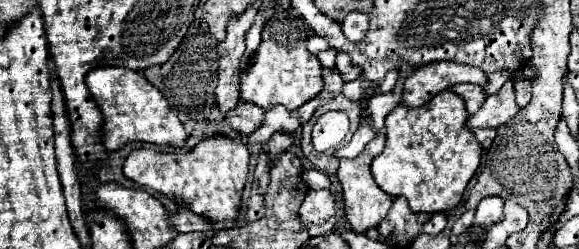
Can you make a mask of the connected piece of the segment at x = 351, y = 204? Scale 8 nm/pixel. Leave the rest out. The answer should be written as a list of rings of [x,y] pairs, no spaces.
[[[377,134],[367,146],[365,150],[353,158],[353,160],[347,160],[347,158],[341,158],[339,160],[339,170],[337,170],[337,178],[341,182],[341,188],[343,188],[343,202],[345,202],[345,218],[347,222],[351,224],[351,230],[355,232],[365,232],[367,228],[373,228],[377,226],[383,216],[389,212],[391,204],[393,204],[393,198],[389,194],[385,194],[377,182],[373,180],[373,174],[371,174],[371,160],[383,152],[385,148],[385,134]]]

